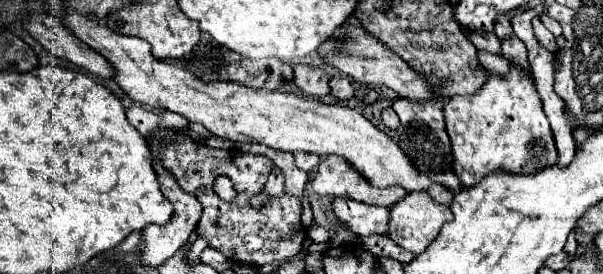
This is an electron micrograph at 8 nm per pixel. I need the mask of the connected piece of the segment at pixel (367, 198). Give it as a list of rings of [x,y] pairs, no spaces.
[[[329,155],[319,163],[317,173],[311,179],[311,187],[315,189],[315,193],[325,197],[345,195],[345,199],[355,199],[367,205],[383,207],[393,207],[399,199],[407,195],[407,191],[401,187],[373,187],[339,155]]]

